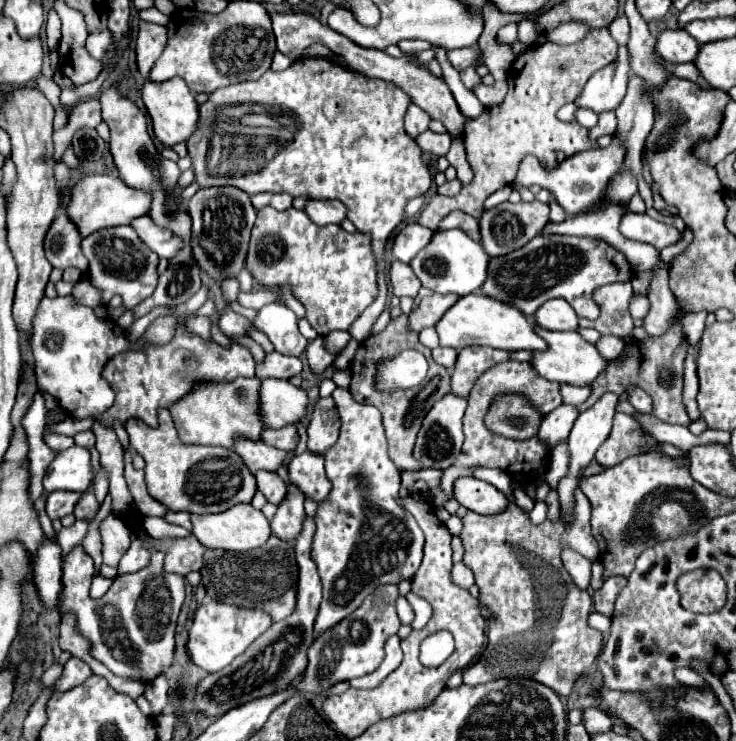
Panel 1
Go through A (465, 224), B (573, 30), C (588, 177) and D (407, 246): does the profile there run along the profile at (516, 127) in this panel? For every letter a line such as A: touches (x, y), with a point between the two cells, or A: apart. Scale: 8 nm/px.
A: touches (455, 210)
B: touches (570, 43)
C: touches (538, 161)
D: touches (424, 225)

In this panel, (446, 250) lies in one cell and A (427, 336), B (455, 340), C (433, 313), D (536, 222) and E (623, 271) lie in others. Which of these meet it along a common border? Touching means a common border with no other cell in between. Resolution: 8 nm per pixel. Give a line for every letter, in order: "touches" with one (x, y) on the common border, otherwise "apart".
A: apart
B: touches (469, 294)
C: touches (440, 293)
D: touches (484, 249)
E: touches (486, 274)

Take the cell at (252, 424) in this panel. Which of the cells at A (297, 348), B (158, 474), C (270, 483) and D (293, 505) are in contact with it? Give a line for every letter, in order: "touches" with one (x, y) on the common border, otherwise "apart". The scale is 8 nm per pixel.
A: apart
B: touches (193, 443)
C: apart
D: apart

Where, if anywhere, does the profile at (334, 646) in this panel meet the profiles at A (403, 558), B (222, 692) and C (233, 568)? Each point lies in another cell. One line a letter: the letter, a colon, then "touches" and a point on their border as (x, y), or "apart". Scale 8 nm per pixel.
A: touches (357, 608)
B: touches (307, 663)
C: apart

